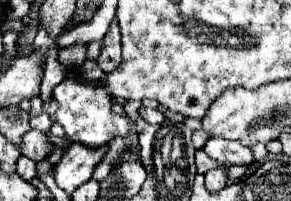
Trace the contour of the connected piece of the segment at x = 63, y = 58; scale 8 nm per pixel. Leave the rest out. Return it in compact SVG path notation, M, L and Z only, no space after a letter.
M74 45L74 47L68 47L68 49L60 49L58 61L66 69L78 69L86 61L86 47L84 45Z

